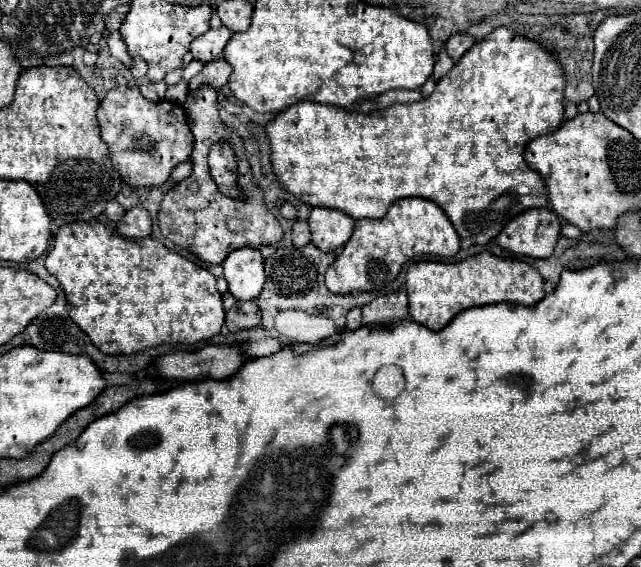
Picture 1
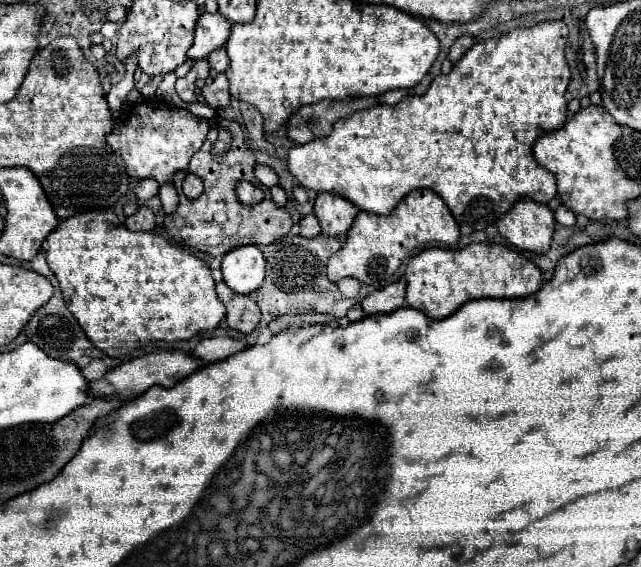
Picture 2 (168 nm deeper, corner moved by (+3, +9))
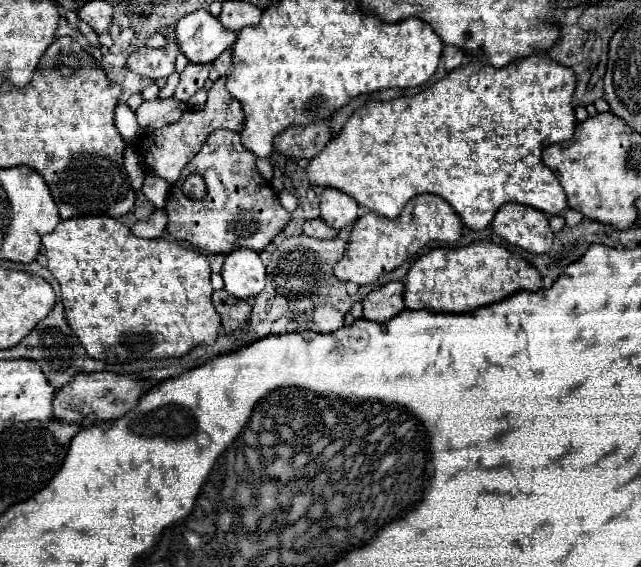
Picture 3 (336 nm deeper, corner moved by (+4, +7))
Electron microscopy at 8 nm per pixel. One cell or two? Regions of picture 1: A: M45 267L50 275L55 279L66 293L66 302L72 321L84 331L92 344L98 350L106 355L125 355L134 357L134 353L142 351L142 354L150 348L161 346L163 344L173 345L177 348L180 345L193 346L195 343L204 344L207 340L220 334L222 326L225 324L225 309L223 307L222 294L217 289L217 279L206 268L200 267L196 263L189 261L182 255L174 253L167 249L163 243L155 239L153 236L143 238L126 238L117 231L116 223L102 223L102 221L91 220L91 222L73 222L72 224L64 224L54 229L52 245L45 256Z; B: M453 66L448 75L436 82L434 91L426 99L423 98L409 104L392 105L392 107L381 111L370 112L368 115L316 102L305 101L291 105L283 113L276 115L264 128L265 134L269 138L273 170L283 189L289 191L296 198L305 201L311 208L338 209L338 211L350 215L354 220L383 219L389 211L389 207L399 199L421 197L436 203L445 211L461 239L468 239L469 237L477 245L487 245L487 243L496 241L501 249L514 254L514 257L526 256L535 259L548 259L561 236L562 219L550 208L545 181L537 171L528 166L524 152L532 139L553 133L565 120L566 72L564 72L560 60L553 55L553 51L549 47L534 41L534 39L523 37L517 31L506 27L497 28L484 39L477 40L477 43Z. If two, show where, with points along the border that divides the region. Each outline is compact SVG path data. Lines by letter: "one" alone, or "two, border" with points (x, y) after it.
A: one
B: two, border (548, 206), (530, 207), (522, 210), (503, 227), (497, 234), (496, 240)

